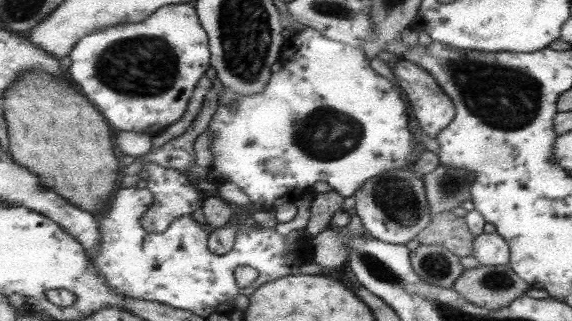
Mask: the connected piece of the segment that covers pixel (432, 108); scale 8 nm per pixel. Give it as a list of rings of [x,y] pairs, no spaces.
[[[397,60],[391,64],[391,69],[397,84],[405,90],[407,98],[409,98],[409,106],[411,106],[413,116],[417,118],[419,132],[423,132],[427,138],[436,139],[437,134],[447,128],[455,116],[455,107],[451,98],[445,94],[445,91],[433,80],[433,76],[425,68],[417,66],[409,60]]]

